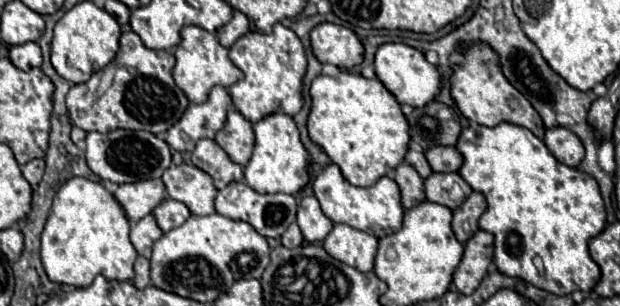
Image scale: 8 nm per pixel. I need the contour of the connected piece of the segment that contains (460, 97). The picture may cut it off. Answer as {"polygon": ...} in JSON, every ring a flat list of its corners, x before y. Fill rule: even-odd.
{"polygon":[[474,43,470,49,466,49,464,51,464,63,456,65,450,83,452,83,452,97,454,97,460,113,474,123,486,125,486,127,496,127,496,123,514,123,514,125,530,129,538,137,546,131,538,111,502,75,498,55,488,45],[512,99,516,101,516,107,510,107]]}

